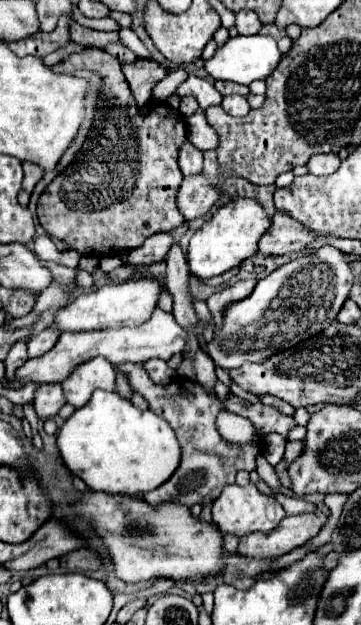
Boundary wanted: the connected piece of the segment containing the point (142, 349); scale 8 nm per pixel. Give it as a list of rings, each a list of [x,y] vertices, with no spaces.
[[[194,299],[192,301],[194,311],[198,315],[198,323],[192,325],[190,329],[184,329],[176,323],[172,313],[166,313],[162,309],[154,309],[154,313],[150,315],[150,319],[138,327],[124,327],[124,329],[102,329],[102,331],[94,331],[94,333],[62,333],[60,339],[56,341],[56,345],[44,353],[42,357],[36,359],[28,359],[18,371],[16,371],[16,379],[22,379],[24,383],[28,381],[36,381],[36,383],[60,383],[64,381],[64,377],[68,377],[68,373],[80,365],[80,361],[88,361],[92,357],[106,357],[112,365],[122,365],[122,363],[146,363],[150,359],[164,359],[168,361],[172,355],[178,355],[184,351],[186,341],[190,335],[198,337],[200,327],[208,329],[212,323],[212,313],[206,305],[206,301],[202,299]]]

